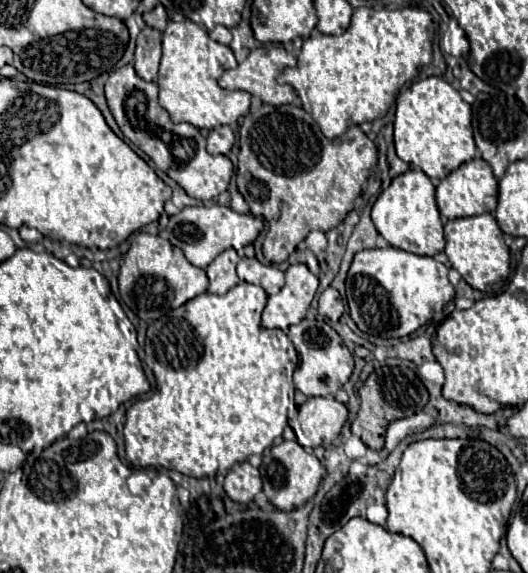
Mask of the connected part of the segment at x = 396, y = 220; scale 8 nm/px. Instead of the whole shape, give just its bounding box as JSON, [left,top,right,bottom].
[372,169,444,255]

